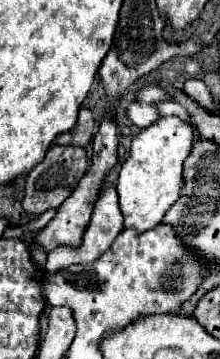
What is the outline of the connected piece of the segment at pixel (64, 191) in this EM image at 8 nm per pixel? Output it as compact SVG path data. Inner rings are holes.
M54 144L46 152L46 158L36 168L32 168L30 176L26 176L26 192L22 200L24 212L30 216L40 216L50 208L58 208L74 192L86 170L88 170L88 156L84 148Z

